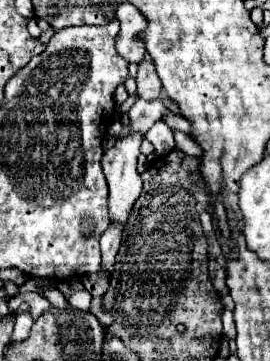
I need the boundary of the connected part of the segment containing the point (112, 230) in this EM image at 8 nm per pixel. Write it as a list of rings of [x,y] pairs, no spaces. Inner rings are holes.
[[[110,225],[106,233],[100,237],[100,247],[102,247],[102,271],[106,275],[112,275],[114,271],[114,259],[120,247],[120,237],[122,237],[122,227]]]

